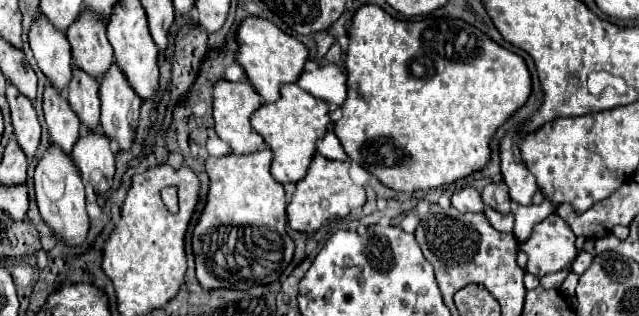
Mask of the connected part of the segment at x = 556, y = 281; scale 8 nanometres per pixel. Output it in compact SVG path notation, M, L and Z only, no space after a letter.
M567 266L563 272L559 272L559 274L547 274L547 276L543 276L541 278L541 286L545 288L545 290L559 290L561 288L561 284L563 284L563 280L565 280L565 276L569 274L571 271L571 266Z

